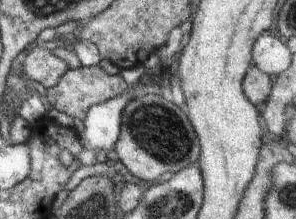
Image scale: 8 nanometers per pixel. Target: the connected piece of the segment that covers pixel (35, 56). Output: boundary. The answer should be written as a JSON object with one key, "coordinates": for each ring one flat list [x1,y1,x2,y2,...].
{"coordinates":[[41,44,35,47,25,59,23,59,23,72,26,79,39,82,45,88,55,87,62,79,65,71,69,70,67,63,59,57,55,57,50,51,52,45]]}

